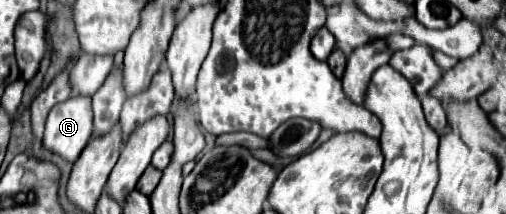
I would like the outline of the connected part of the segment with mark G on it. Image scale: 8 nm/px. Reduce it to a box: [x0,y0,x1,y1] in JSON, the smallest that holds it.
[43,97,93,163]

